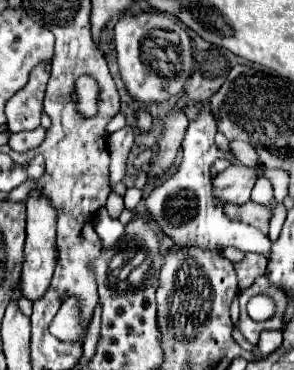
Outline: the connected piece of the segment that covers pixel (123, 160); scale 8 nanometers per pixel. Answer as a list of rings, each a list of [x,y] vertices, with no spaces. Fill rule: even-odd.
[[[130,126],[108,136],[108,154],[110,154],[110,181],[120,182],[126,174],[128,154],[134,142],[134,130]]]

